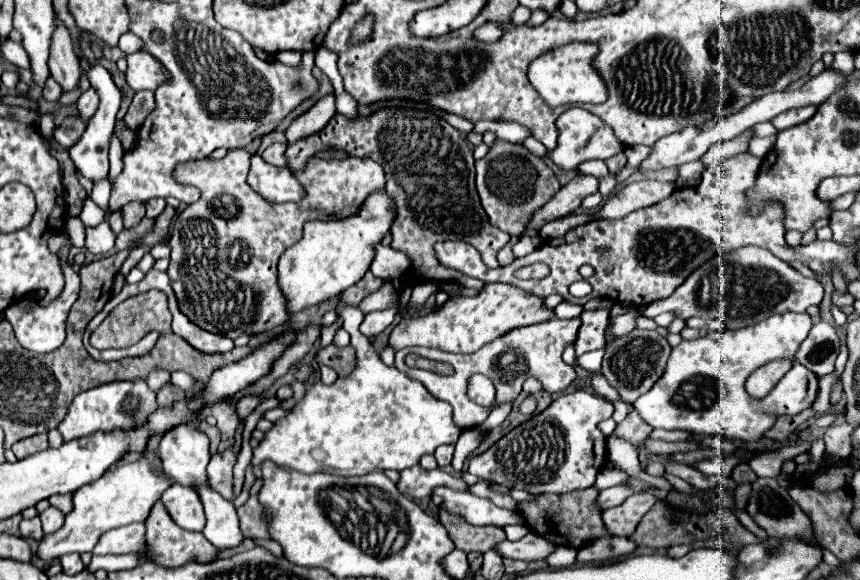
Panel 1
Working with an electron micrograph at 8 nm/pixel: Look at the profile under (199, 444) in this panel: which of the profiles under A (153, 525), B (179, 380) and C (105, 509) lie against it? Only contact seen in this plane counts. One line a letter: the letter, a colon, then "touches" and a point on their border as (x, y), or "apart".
A: apart
B: apart
C: touches (162, 467)

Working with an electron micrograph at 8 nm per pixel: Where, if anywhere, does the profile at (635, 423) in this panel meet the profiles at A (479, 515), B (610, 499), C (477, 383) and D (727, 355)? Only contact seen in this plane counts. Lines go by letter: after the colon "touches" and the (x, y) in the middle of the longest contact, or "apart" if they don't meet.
A: apart
B: apart
C: apart
D: touches (642, 416)

